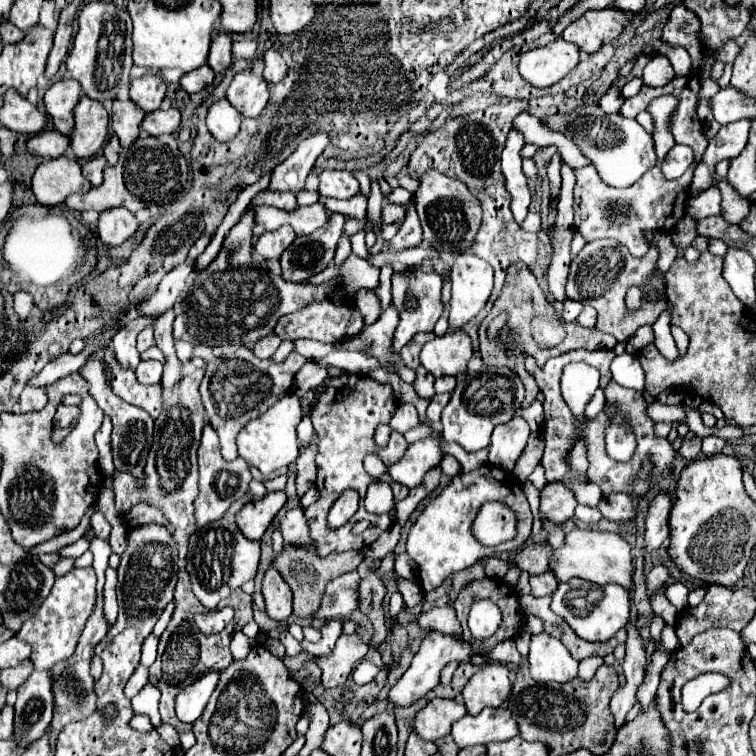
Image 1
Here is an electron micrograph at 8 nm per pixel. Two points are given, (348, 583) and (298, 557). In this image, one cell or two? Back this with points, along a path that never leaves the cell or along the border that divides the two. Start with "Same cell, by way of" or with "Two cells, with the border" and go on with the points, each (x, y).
Two cells, with the border (311, 618), (319, 609), (321, 598), (330, 580), (334, 580), (347, 572), (357, 571)

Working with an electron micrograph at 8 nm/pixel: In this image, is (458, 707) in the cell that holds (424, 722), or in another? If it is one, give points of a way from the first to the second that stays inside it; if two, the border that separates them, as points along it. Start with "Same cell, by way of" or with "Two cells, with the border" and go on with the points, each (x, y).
Same cell, by way of (441, 720)

